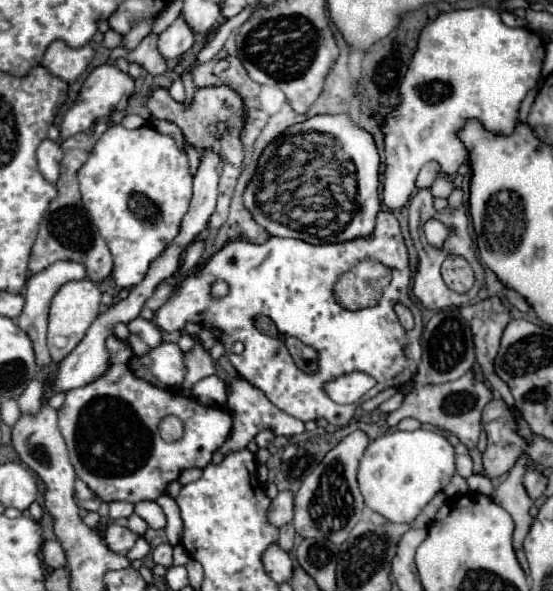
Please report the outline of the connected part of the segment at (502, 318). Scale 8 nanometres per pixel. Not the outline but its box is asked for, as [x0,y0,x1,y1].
[462,296,532,438]

